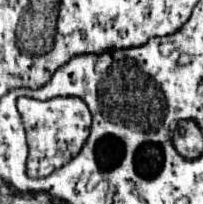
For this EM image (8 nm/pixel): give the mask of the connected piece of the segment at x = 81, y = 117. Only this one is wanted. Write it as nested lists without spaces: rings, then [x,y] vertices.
[[[19,98],[17,108],[23,116],[25,130],[27,130],[27,142],[29,142],[27,174],[29,178],[49,176],[53,170],[73,160],[89,138],[91,112],[81,98],[53,98],[45,102],[33,100],[33,98]]]

